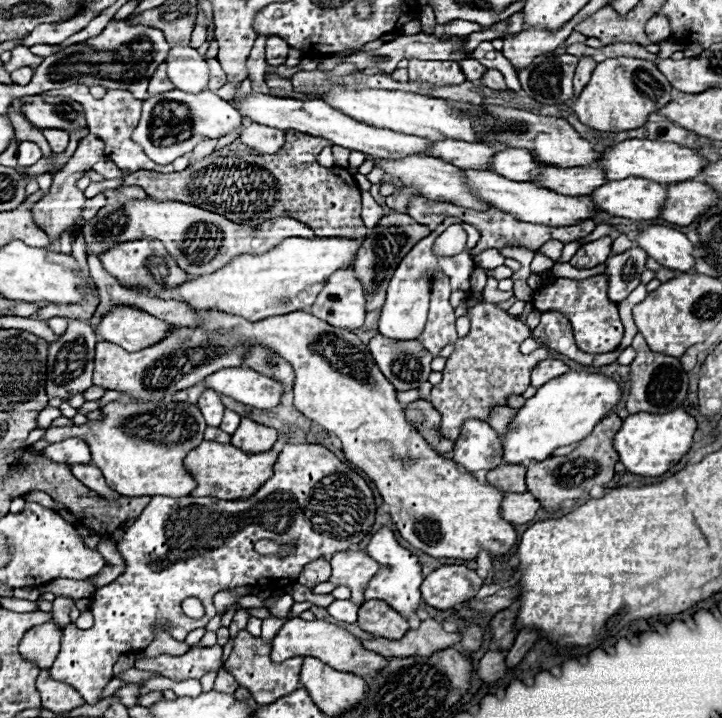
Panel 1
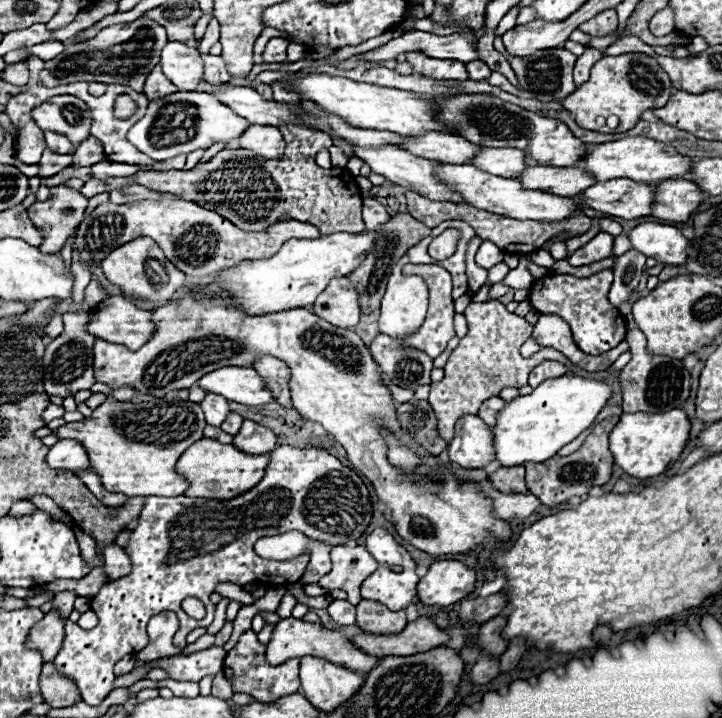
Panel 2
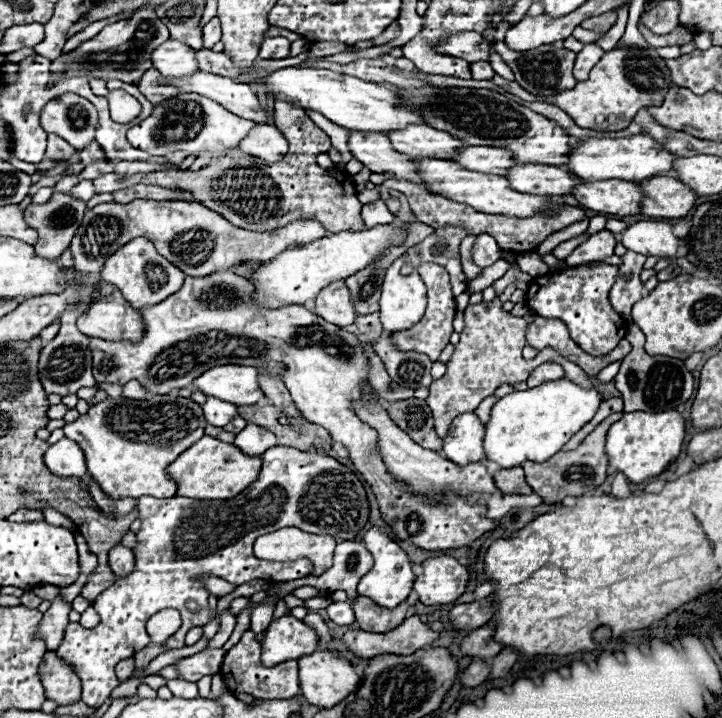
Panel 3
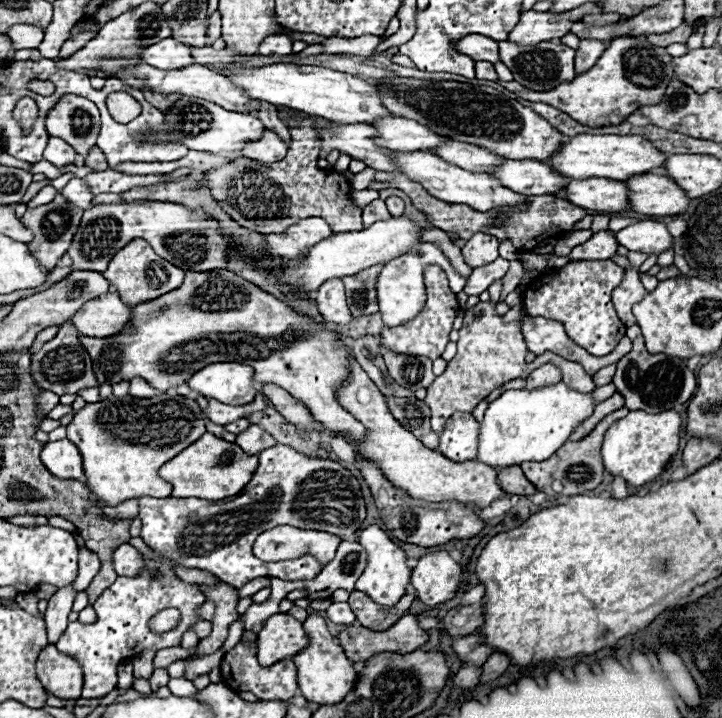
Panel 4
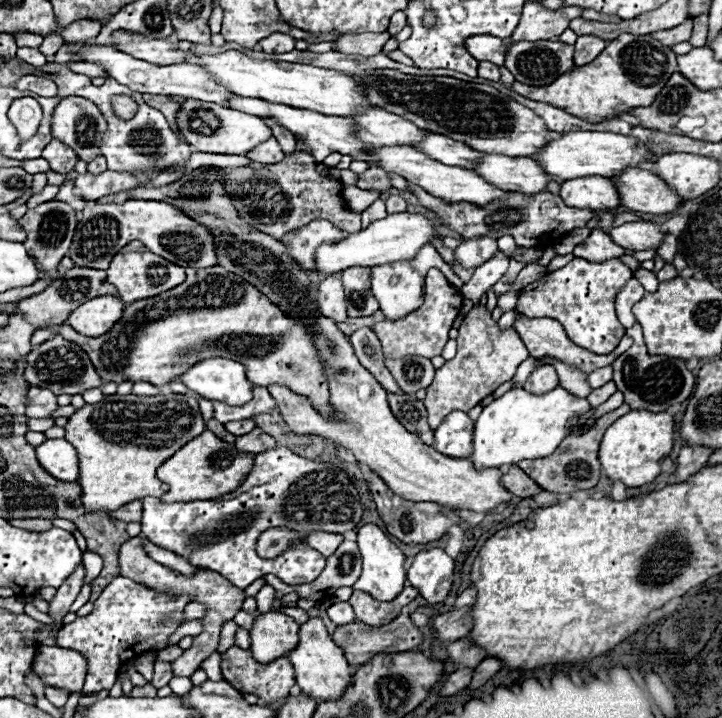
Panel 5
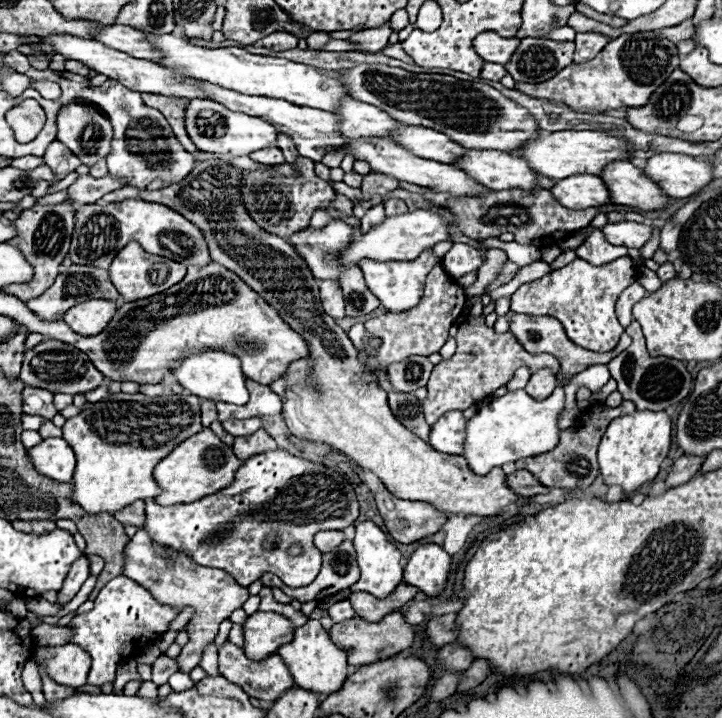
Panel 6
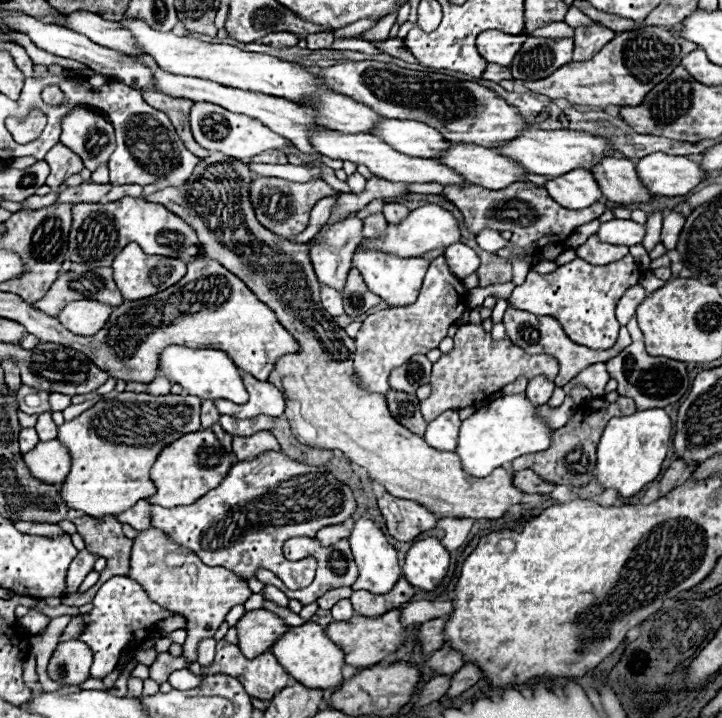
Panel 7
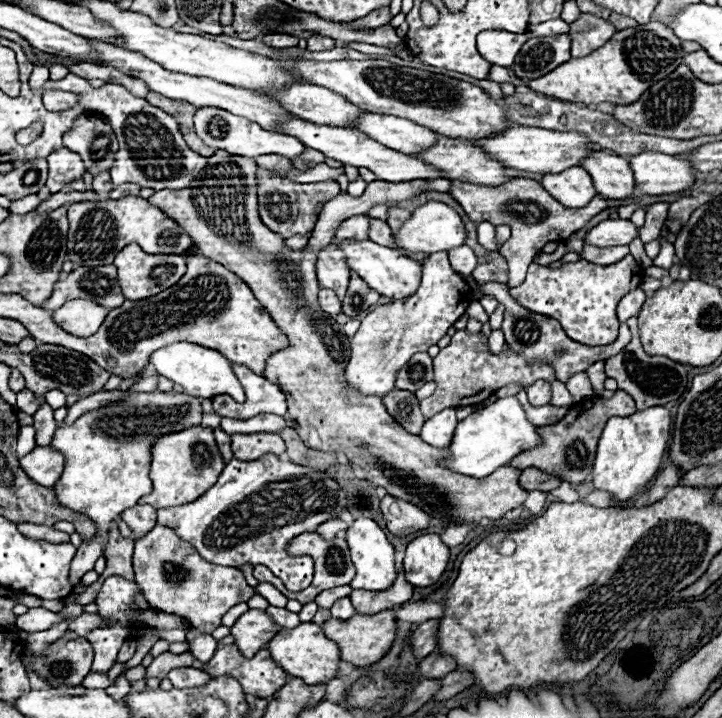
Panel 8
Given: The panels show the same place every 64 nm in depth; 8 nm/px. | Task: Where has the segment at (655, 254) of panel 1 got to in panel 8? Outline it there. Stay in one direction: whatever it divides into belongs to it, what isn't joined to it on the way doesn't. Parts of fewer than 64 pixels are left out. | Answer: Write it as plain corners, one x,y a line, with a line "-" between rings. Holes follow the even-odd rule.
604,220
586,232
584,244
622,246
622,244
630,244
636,236
638,236
638,228
630,220

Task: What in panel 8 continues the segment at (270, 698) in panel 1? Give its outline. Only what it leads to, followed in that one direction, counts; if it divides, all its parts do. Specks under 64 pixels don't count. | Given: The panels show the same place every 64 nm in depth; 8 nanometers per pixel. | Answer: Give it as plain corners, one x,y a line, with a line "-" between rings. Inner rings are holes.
234,644
218,646
214,658
208,662
204,672
212,676
232,676
242,684
246,694
256,698
270,700
284,682
288,682
288,674
270,658
268,650
256,652
252,660
244,658

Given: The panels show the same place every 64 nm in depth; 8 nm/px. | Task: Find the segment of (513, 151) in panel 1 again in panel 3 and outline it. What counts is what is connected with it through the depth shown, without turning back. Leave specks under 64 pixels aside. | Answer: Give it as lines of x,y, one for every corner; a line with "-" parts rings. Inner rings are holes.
462,146
452,160
484,174
506,174
508,168
516,164
508,150
494,146

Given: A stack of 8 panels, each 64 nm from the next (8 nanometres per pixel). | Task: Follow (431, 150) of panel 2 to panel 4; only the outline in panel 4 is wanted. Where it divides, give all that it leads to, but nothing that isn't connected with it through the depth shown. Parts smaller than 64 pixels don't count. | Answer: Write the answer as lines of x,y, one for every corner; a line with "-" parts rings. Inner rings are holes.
386,116
386,118
376,120
372,126
378,132
374,142
388,150
404,150
404,152
406,150
408,152
432,150
444,138
444,136
428,130
426,126
422,126
414,120
402,118
402,116

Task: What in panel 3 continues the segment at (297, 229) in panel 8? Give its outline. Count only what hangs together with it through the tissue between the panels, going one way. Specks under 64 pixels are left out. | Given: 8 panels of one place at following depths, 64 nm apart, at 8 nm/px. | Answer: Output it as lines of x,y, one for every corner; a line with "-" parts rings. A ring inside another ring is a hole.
275,101
274,116
275,125
290,144
288,154
280,162
266,164
246,154
226,152
198,172
168,170
134,176
104,174
92,180
96,194
124,190
134,184
158,184
192,192
192,196
206,208
222,214
224,218
228,218
228,222
244,230
278,230
292,220
320,220
328,234
336,234
340,230
364,230
364,222
360,218
362,204
356,198
352,176
346,170
324,170
316,164
316,156
330,150
330,138
326,136
326,132
322,132
306,116
305,110
294,104

